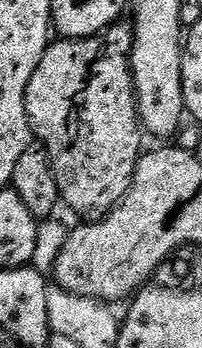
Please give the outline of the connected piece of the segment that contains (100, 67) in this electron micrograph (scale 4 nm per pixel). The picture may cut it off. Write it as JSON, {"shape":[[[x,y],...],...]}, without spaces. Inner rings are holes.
{"shape":[[[118,22],[112,28],[105,29],[98,36],[90,36],[87,40],[57,38],[50,43],[49,48],[43,54],[43,58],[39,62],[35,74],[31,74],[31,82],[27,86],[25,105],[27,106],[27,114],[29,115],[29,125],[33,127],[34,137],[39,141],[40,147],[44,148],[45,153],[49,155],[49,161],[55,174],[55,182],[59,186],[59,194],[61,195],[64,207],[69,207],[75,215],[81,216],[77,218],[85,222],[102,220],[107,213],[120,204],[133,181],[133,175],[137,169],[137,161],[143,155],[143,147],[141,148],[143,129],[141,127],[141,118],[137,114],[137,91],[133,88],[132,54],[133,25],[129,22]]]}

